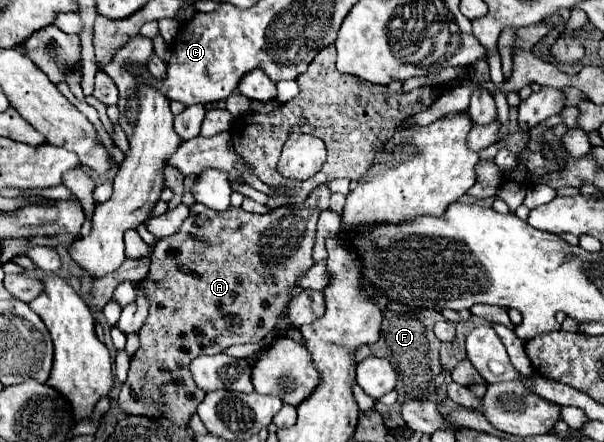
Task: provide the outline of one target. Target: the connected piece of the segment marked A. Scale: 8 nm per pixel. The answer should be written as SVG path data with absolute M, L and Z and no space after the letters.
M192 203L182 229L156 243L150 259L150 281L146 283L150 313L138 333L142 345L132 355L128 379L122 385L118 399L124 413L168 417L174 419L176 425L188 425L190 415L196 413L196 407L206 395L196 387L190 375L190 361L198 355L212 355L212 351L222 351L232 345L260 343L274 329L278 317L288 307L290 289L296 287L296 279L314 265L312 247L316 229L302 225L298 215L290 215L292 211L310 211L312 215L320 213L314 209L284 205L258 215L236 207L228 207L228 211L214 211L200 203Z

